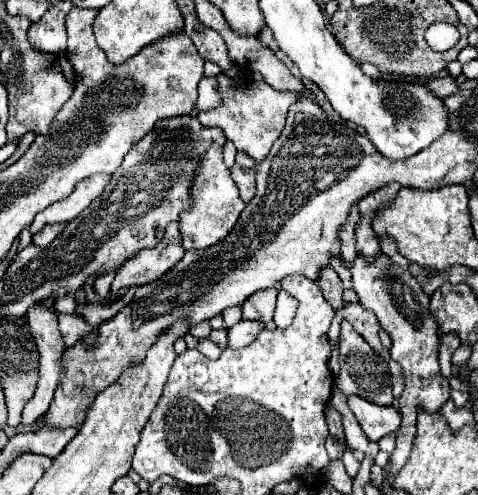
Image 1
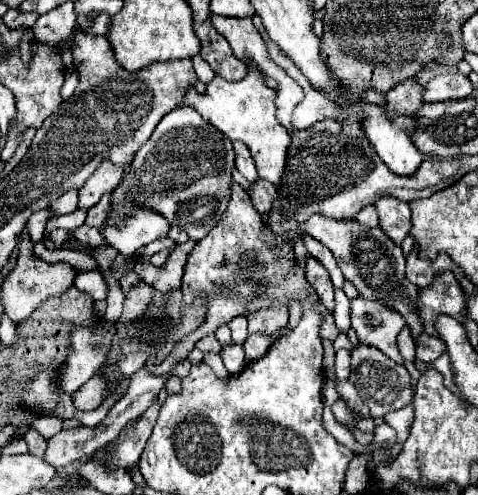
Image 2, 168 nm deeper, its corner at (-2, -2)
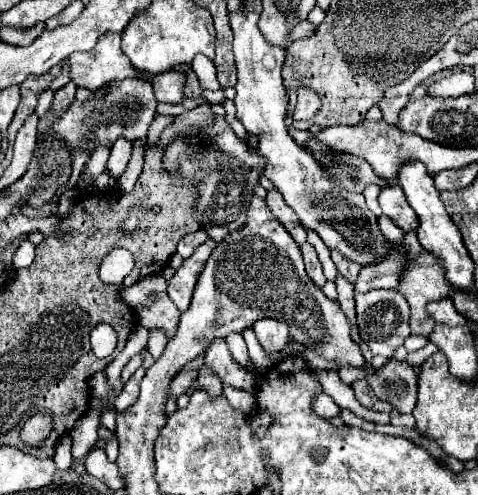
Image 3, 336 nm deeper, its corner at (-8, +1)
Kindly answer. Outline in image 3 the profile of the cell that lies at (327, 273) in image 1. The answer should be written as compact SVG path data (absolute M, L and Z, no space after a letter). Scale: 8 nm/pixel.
M306 242L300 246L302 250L302 258L304 258L304 264L306 264L306 274L310 276L310 280L316 284L316 286L324 286L326 284L326 276L322 272L322 266L320 266L320 260L316 256L316 250Z

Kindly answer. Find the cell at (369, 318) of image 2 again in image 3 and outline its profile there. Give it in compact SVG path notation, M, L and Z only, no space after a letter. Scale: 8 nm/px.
M368 290L364 294L356 294L356 320L358 332L362 340L370 346L370 350L378 356L392 358L392 354L404 344L410 336L408 326L408 302L396 290Z

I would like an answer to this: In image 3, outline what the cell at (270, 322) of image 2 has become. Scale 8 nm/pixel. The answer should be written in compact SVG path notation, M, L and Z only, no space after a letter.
M262 318L260 322L252 324L258 342L268 354L284 354L286 344L288 344L288 326L284 322L272 320L272 318Z

